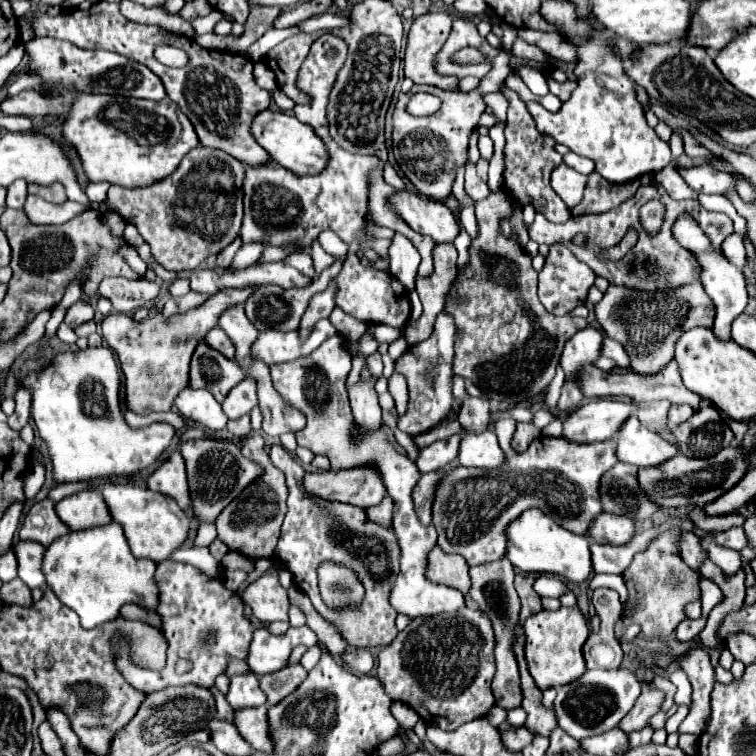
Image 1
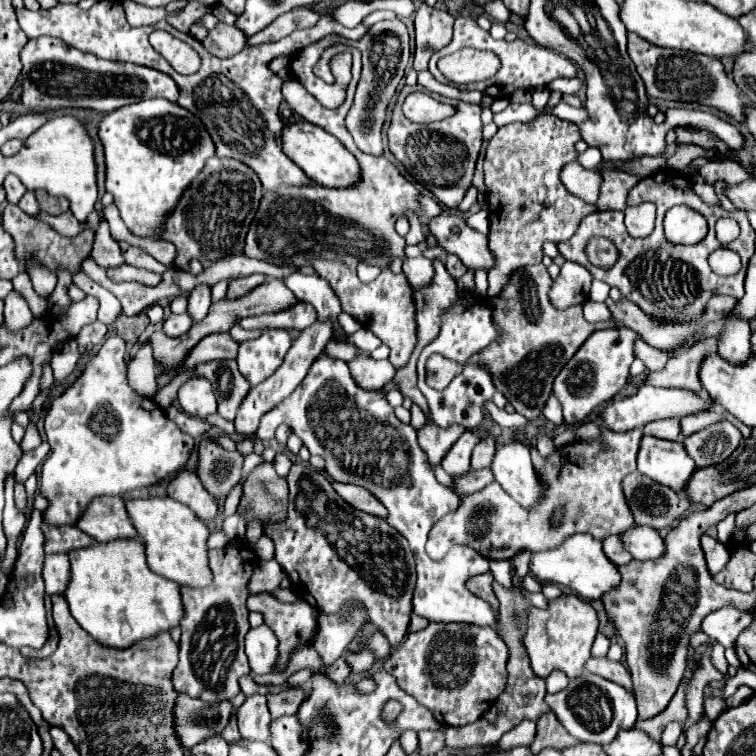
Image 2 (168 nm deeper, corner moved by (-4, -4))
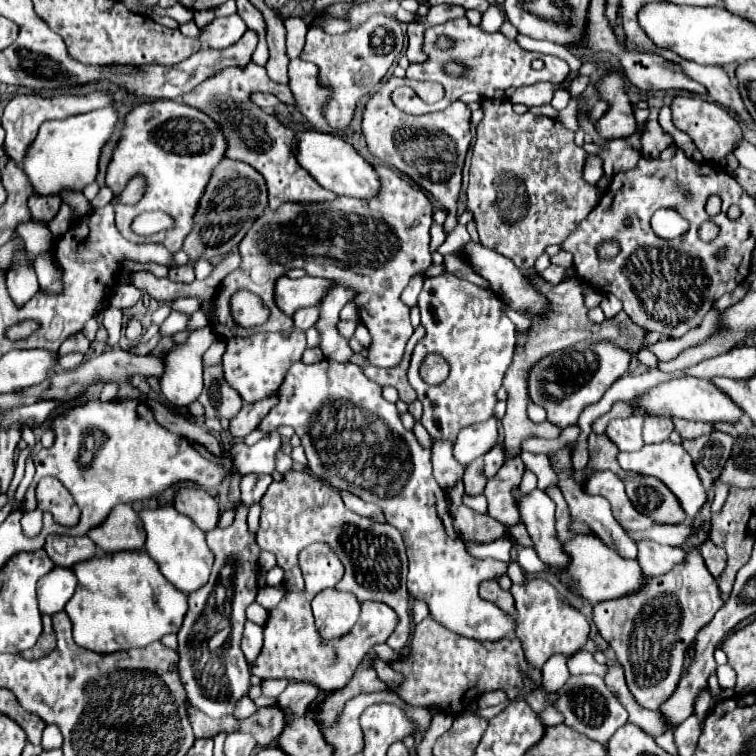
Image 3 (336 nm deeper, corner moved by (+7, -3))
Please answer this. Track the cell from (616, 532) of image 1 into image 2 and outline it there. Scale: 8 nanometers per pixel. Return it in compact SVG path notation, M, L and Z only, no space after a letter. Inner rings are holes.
M632 526L630 530L624 530L620 538L622 538L624 548L636 560L652 560L664 554L662 536L650 526Z

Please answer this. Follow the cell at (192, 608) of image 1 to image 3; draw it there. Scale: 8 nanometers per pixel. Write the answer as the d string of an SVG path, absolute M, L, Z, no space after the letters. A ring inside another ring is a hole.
M239 505L235 521L227 529L207 533L207 543L213 549L215 565L205 587L189 595L189 613L185 615L179 637L179 673L189 693L189 703L201 709L211 719L233 717L237 701L249 693L251 673L249 663L239 649L245 609L257 597L259 545L247 527L247 507Z

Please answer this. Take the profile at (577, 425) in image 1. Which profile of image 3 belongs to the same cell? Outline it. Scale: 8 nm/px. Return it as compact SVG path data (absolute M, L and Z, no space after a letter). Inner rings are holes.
M681 377L673 379L667 383L661 383L653 387L647 395L641 395L633 401L643 413L651 415L667 415L667 417L681 417L687 421L707 421L707 423L737 423L745 415L741 407L727 395L723 393L715 383L705 381L705 379L695 379L695 377Z

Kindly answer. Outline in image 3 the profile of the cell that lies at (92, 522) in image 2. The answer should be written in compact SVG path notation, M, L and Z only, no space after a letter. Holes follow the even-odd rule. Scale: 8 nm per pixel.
M117 505L117 509L109 513L109 521L99 525L99 529L93 529L89 537L105 553L145 549L145 531L131 505Z

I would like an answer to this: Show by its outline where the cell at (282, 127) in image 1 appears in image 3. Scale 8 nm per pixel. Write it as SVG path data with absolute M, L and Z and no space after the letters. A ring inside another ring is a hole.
M321 131L299 133L299 149L295 153L297 153L297 161L301 161L301 167L305 167L323 189L329 189L337 195L355 197L355 199L371 199L381 189L381 181L373 165L365 161L353 149L353 145L349 145L347 141L335 135L327 135Z

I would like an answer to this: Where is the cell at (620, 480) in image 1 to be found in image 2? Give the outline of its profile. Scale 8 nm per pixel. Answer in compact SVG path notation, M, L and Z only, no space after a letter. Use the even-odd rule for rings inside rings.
M638 472L626 476L624 488L634 522L652 526L654 530L670 528L690 508L690 502L680 498L674 490L660 486L658 482L652 482Z

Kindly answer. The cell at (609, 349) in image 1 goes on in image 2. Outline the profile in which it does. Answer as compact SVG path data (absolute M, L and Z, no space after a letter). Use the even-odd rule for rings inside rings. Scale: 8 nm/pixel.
M636 338L634 344L636 344L634 346L634 356L640 358L650 372L662 370L664 364L666 364L666 360L672 356L672 354L664 354L662 350L652 350L652 346L646 346L640 338Z

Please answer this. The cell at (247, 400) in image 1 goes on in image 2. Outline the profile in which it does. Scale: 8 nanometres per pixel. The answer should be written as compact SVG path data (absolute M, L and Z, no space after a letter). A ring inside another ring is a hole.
M316 320L310 328L302 330L298 334L298 338L292 342L292 348L288 350L282 366L266 380L266 382L260 382L258 386L250 388L248 396L244 398L244 402L240 404L238 408L238 414L234 418L234 424L236 424L236 432L242 434L242 436L252 436L256 432L256 426L262 418L264 412L272 410L272 406L276 406L276 402L284 400L288 394L292 394L292 390L296 390L296 386L304 380L310 364L316 360L316 356L324 350L324 346L328 344L328 340L332 338L332 332L334 332L334 324L332 320Z

